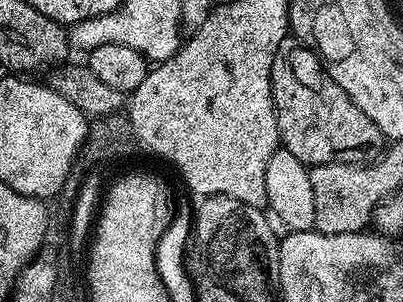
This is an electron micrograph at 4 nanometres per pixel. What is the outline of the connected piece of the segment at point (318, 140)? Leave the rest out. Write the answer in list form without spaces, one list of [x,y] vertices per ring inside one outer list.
[[[294,38],[281,41],[271,66],[271,96],[277,117],[279,142],[303,164],[365,163],[379,158],[385,137],[353,105],[349,93],[323,70],[318,55]]]

